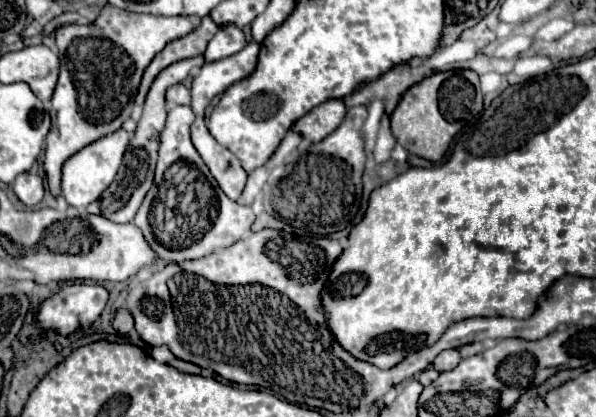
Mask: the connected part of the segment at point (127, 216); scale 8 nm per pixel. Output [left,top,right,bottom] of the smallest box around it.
[88,56,204,224]

